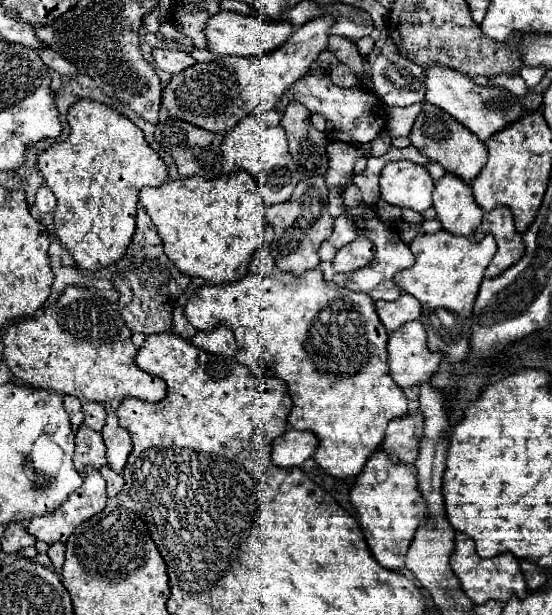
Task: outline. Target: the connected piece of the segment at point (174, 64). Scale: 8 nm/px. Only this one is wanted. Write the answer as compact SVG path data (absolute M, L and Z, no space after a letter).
M154 48L152 56L154 56L156 66L160 70L168 72L168 74L180 74L188 66L196 64L196 60L190 54L184 54L184 52L178 52L178 50L160 50L160 48Z

